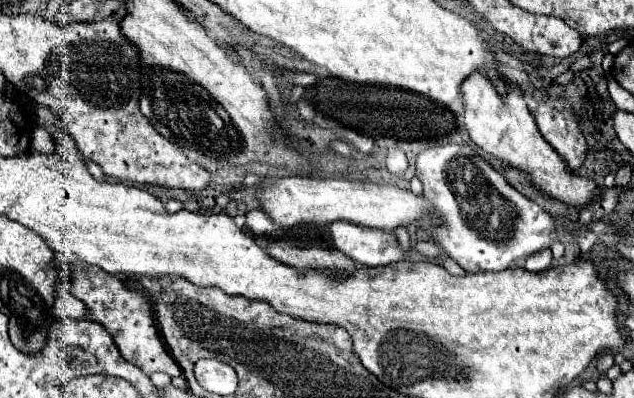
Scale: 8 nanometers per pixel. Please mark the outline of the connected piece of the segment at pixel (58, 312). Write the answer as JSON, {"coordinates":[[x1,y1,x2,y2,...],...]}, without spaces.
{"coordinates":[[64,294,64,296,58,296,56,298,56,304,54,304,54,316,56,318,76,318,76,320,84,320,88,314,86,306,70,296,70,294]]}

